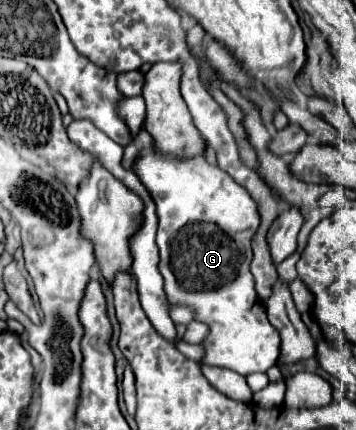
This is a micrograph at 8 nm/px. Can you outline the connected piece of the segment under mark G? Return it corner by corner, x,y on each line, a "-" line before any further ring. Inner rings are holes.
151,149
141,155
141,161
135,163
133,171
157,203
157,247
161,253
159,271
165,279
167,299
171,305
185,305
193,309
195,321
209,327
209,333
201,343
205,355
199,363
231,369
243,377
257,371
265,373
277,363
279,337
277,329
269,325
265,307
255,293
255,281
249,269
253,259
251,241
261,225
257,203
241,185
233,181
233,177
229,177
229,173
221,171
217,165
207,163
203,157
197,157
195,161
177,161
177,157
159,155

